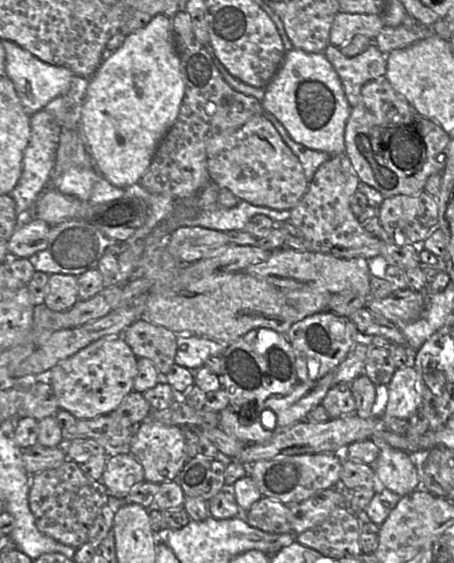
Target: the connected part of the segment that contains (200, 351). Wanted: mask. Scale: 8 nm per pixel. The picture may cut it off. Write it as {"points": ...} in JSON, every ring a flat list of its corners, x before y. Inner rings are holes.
{"points":[[194,334,178,335,175,364,195,372,211,356,222,356,226,345]]}

